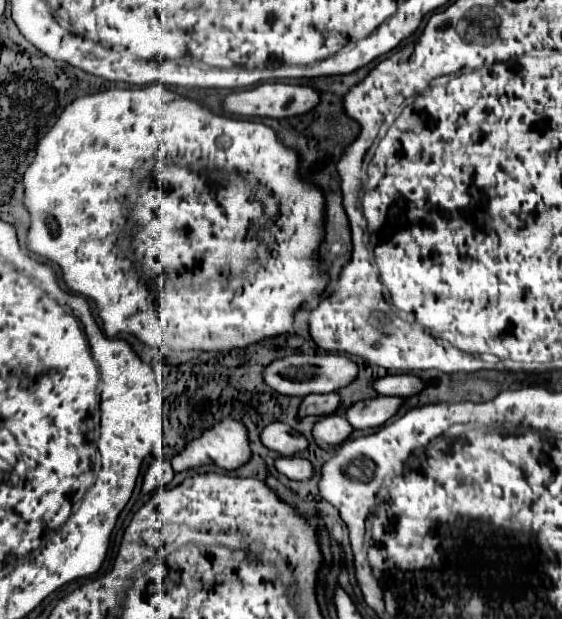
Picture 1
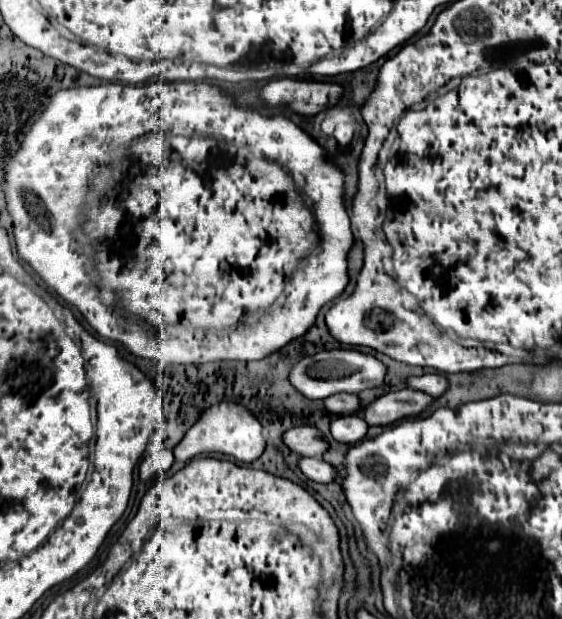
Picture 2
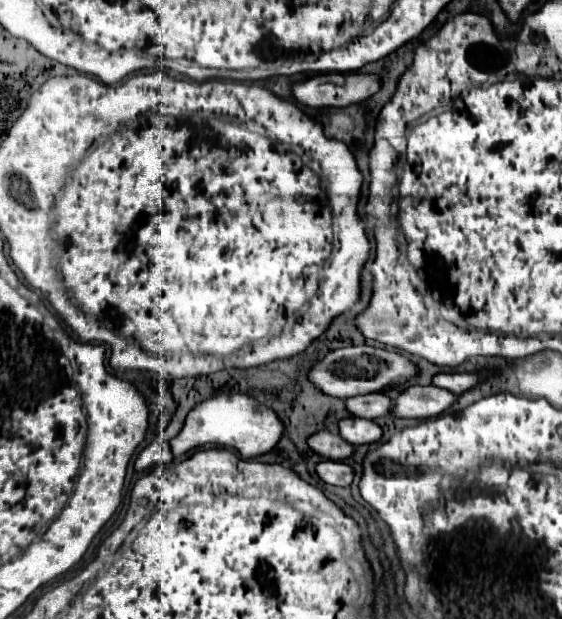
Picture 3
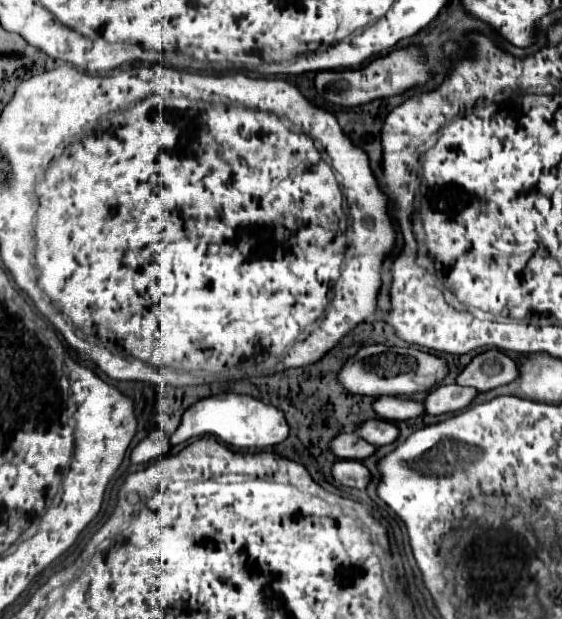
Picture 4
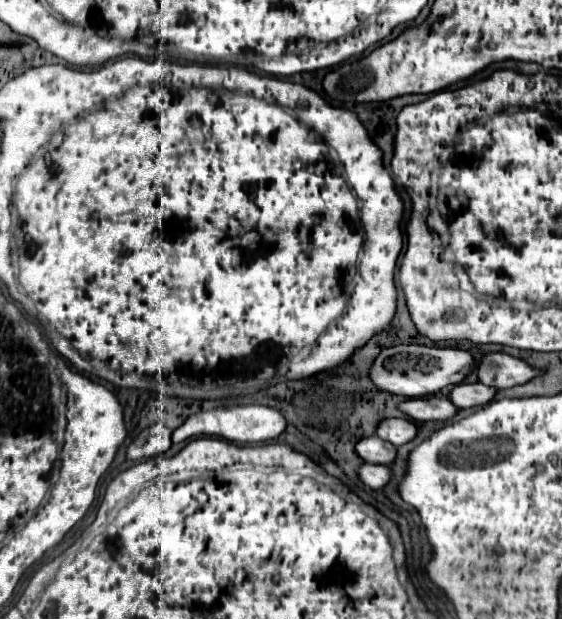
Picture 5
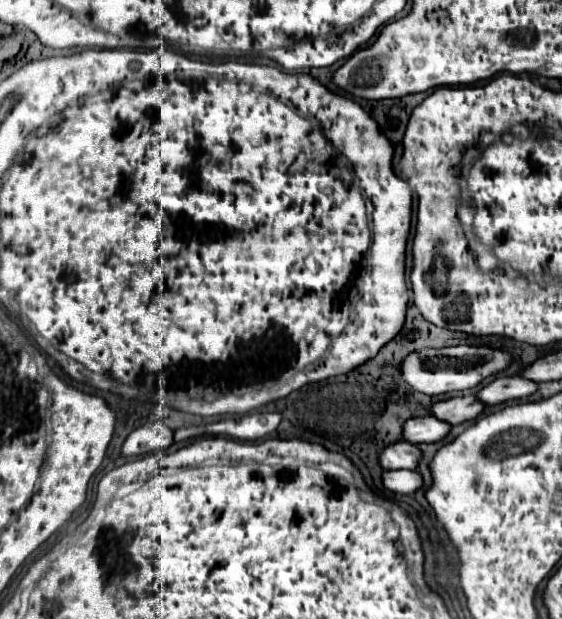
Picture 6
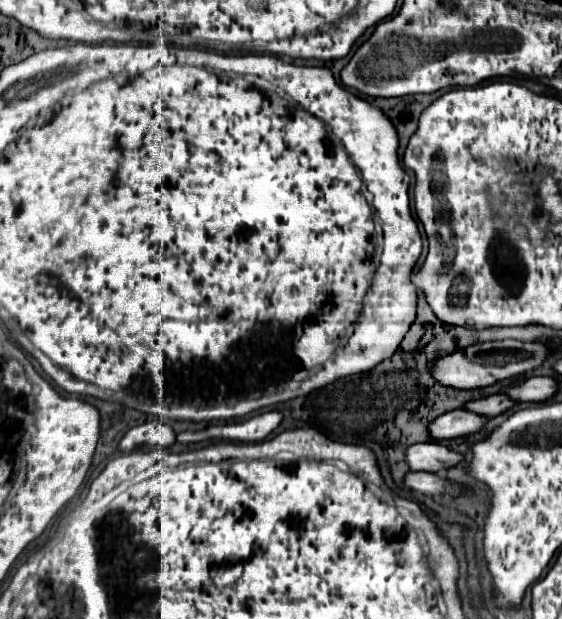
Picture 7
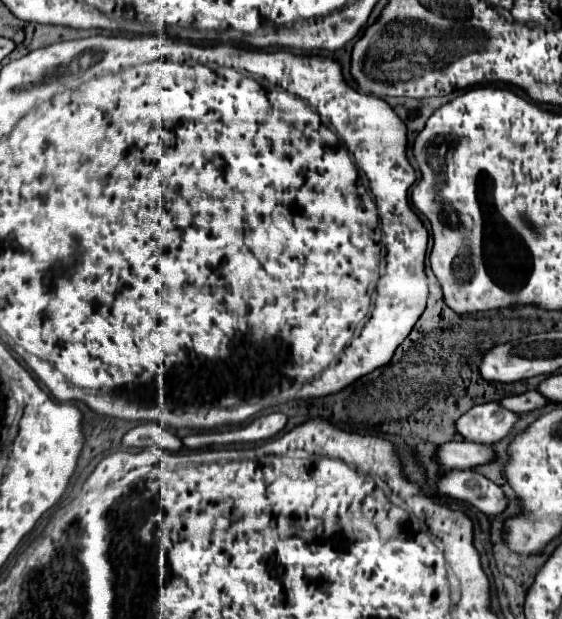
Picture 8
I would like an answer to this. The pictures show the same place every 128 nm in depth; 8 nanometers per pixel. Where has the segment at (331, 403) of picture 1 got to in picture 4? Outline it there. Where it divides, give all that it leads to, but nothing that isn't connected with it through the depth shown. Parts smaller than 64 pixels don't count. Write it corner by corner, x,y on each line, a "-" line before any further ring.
378,396
378,398
374,398
372,410
384,420
408,420
408,418
424,416
420,402
404,400
404,398
398,398
398,396

